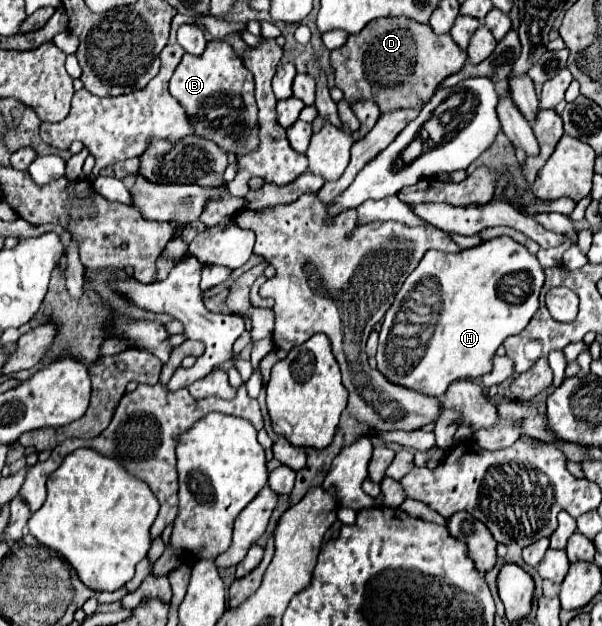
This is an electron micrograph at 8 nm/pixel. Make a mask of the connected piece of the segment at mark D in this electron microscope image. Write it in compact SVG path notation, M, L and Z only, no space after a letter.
M405 16L371 20L359 34L349 36L341 48L331 50L335 86L343 90L345 100L349 104L375 100L383 114L397 108L423 106L441 82L459 72L465 62L465 50L461 50L449 34L437 36L431 26Z

